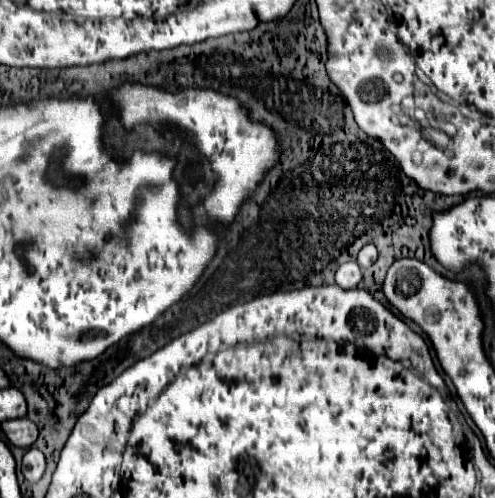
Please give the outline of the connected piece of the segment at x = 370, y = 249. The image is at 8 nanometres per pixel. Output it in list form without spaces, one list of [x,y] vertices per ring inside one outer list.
[[[368,244],[368,246],[364,246],[364,248],[360,250],[360,254],[358,254],[358,266],[360,266],[362,270],[366,270],[366,268],[370,268],[370,266],[376,262],[376,258],[378,258],[378,250],[376,250],[372,244]]]

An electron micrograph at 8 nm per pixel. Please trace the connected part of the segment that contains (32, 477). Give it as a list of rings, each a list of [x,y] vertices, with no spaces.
[[[30,448],[22,458],[22,474],[28,482],[38,482],[44,474],[46,460],[38,448]]]

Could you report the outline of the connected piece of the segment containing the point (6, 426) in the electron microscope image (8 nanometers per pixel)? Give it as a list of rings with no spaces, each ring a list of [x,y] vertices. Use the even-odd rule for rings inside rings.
[[[16,418],[2,422],[2,430],[6,438],[20,448],[30,448],[34,444],[34,438],[38,438],[38,426],[28,418]]]

